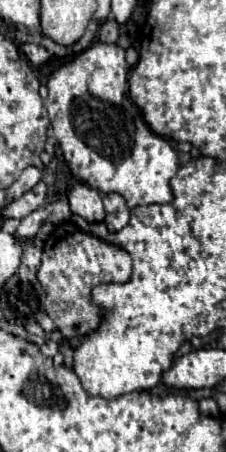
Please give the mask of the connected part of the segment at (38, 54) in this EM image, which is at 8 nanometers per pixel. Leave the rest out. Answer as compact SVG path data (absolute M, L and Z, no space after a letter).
M24 43L20 49L22 49L22 53L30 59L30 63L36 65L36 67L44 65L44 63L52 57L42 45L36 45L36 43Z

